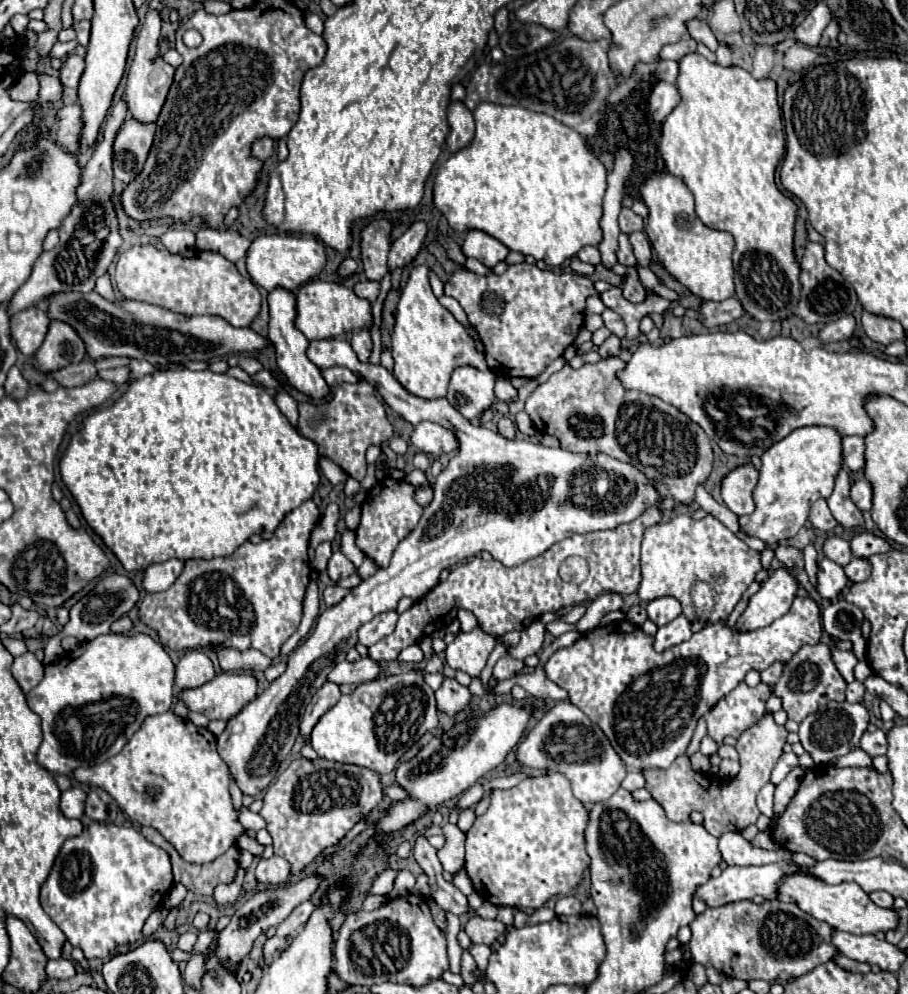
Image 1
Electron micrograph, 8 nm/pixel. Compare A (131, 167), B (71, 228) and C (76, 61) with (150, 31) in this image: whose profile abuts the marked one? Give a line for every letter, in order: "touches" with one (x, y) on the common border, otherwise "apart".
A: touches (140, 119)
B: touches (126, 104)
C: apart

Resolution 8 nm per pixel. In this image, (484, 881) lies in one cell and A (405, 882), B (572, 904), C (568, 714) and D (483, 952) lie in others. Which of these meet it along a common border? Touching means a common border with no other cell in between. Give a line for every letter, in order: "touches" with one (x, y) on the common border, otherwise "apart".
A: apart
B: touches (562, 895)
C: touches (569, 783)
D: apart

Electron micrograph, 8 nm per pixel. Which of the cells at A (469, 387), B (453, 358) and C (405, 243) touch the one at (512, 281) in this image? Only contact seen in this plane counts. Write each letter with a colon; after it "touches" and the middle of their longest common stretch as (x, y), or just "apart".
A: touches (493, 373)
B: touches (486, 361)
C: apart

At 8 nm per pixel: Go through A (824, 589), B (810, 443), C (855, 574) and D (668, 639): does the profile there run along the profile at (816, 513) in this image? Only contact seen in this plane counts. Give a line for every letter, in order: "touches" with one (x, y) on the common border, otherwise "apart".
A: apart
B: touches (812, 503)
C: apart
D: apart

